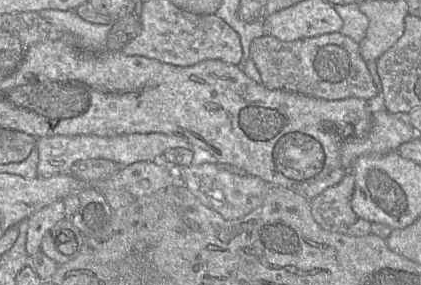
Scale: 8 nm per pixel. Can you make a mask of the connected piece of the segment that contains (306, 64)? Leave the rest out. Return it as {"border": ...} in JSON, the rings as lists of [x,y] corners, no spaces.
{"border":[[[340,32],[291,42],[264,34],[251,43],[249,59],[258,69],[262,85],[270,90],[288,91],[324,100],[359,98],[369,101],[377,95],[359,43]]]}

